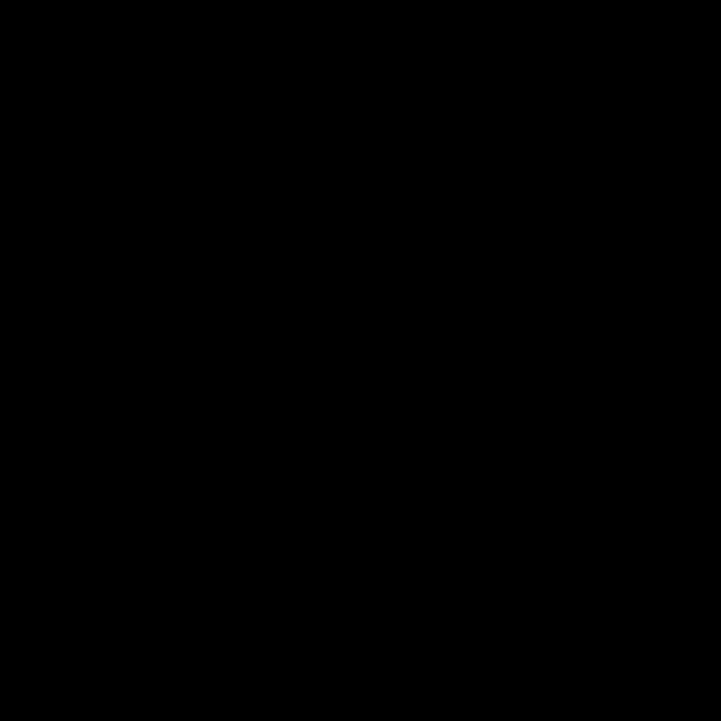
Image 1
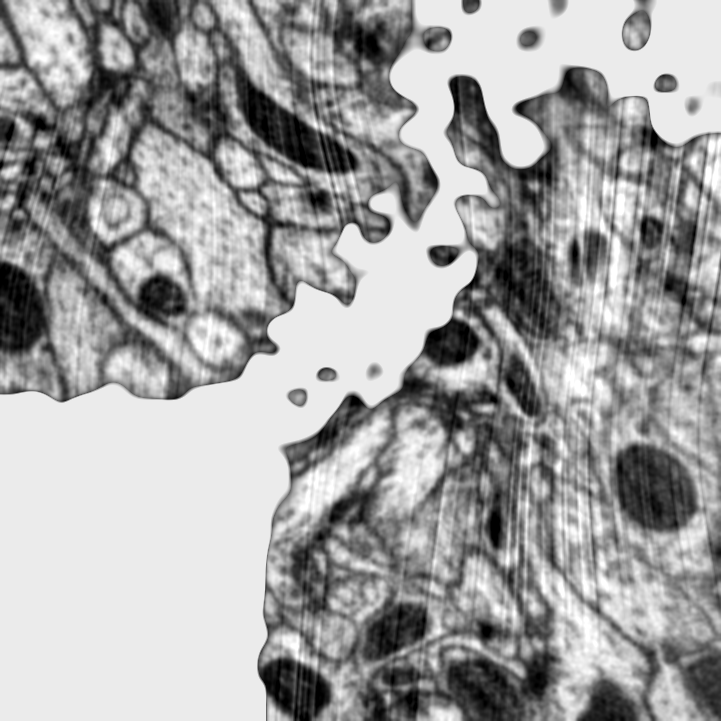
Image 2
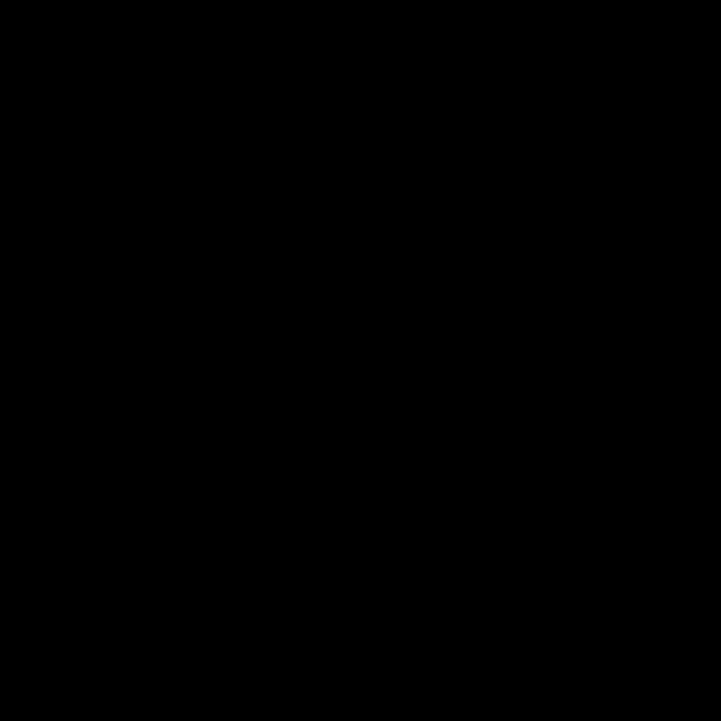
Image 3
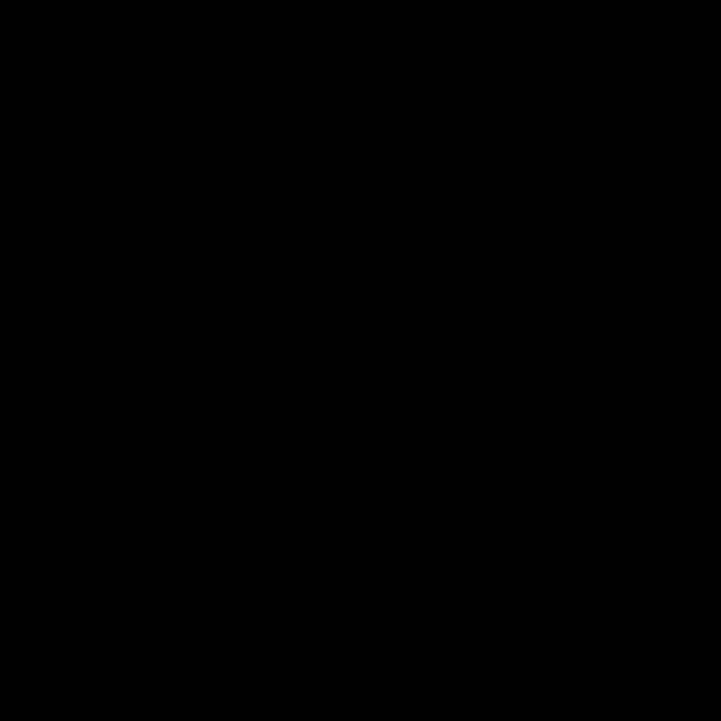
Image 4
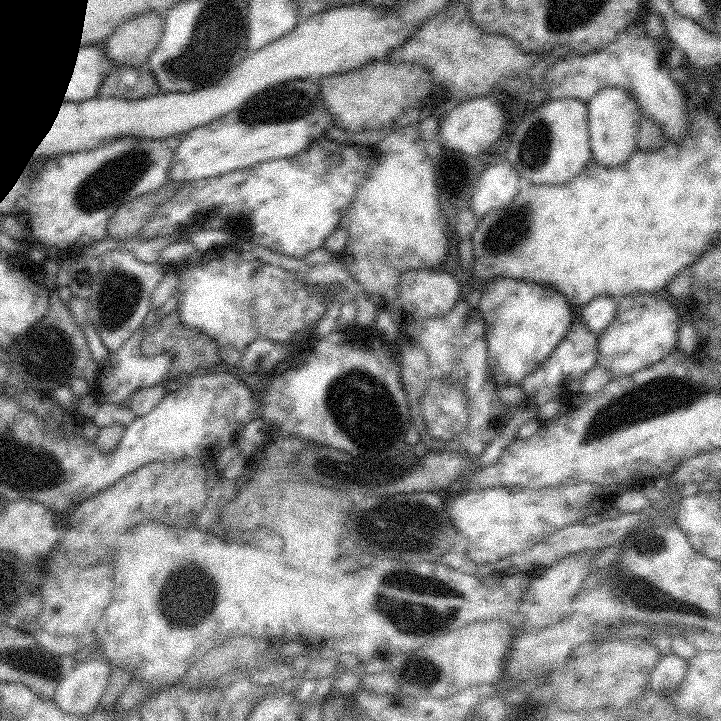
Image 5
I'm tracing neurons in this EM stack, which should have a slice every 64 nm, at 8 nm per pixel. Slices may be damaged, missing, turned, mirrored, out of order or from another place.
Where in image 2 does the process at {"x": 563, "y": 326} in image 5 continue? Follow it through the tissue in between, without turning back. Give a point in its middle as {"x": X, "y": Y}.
{"x": 311, "y": 264}

